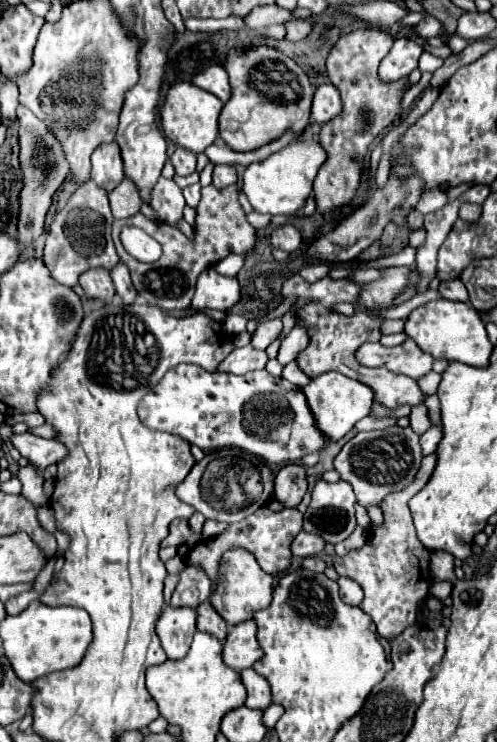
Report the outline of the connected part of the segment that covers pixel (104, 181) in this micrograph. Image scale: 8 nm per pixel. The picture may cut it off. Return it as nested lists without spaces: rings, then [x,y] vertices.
[[[99,145],[91,157],[91,179],[107,193],[123,181],[123,161],[117,145]]]

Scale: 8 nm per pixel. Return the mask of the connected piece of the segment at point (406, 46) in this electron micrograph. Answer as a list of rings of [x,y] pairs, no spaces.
[[[405,37],[397,39],[391,47],[391,51],[385,55],[385,59],[379,65],[379,77],[385,83],[393,83],[399,81],[403,77],[407,77],[413,69],[417,69],[417,61],[419,55],[423,53],[423,49],[415,43],[409,41]]]

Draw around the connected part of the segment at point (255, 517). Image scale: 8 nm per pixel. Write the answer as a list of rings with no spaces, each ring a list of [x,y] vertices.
[[[259,507],[253,515],[245,517],[239,523],[233,523],[223,535],[219,535],[215,539],[201,541],[193,551],[189,551],[185,563],[199,563],[205,569],[205,573],[211,577],[213,585],[215,585],[217,565],[219,565],[221,555],[227,549],[243,547],[243,549],[251,551],[253,555],[257,555],[257,561],[259,561],[259,565],[261,565],[261,569],[265,573],[283,573],[285,569],[291,567],[291,561],[293,561],[291,543],[297,537],[297,533],[301,531],[301,521],[303,521],[303,515],[297,509],[287,507],[283,511],[271,511],[269,507]]]

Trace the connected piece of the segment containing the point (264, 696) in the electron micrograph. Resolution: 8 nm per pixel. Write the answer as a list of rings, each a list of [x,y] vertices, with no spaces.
[[[243,669],[241,671],[241,681],[247,689],[247,699],[245,699],[245,707],[249,709],[265,709],[271,701],[269,701],[269,683],[257,675],[253,669]]]

